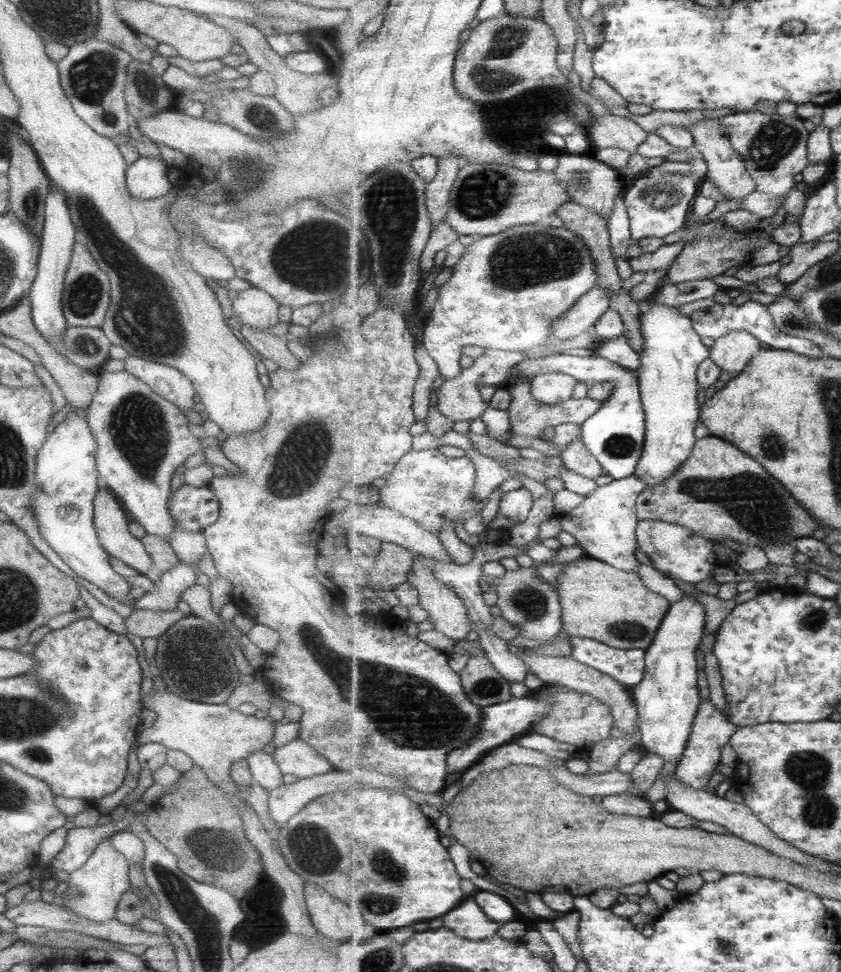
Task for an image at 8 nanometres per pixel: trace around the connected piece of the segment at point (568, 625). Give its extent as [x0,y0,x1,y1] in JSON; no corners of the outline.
[558,556,672,651]

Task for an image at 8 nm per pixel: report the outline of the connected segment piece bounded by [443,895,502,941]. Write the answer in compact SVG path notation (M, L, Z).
M474 895L443 916L444 926L453 929L459 936L469 940L485 940L497 935L502 923L495 922L476 901Z

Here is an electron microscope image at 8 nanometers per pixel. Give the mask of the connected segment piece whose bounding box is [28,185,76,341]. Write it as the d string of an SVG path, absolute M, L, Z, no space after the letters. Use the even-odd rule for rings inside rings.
M51 185L44 200L44 225L40 232L40 247L37 255L36 275L33 277L28 290L28 301L31 318L37 332L45 340L56 341L65 328L66 320L61 306L62 287L64 286L64 274L68 267L73 245L75 242L75 229L62 192Z

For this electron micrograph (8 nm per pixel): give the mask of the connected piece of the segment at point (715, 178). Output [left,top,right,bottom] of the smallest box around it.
[690,118,758,200]

